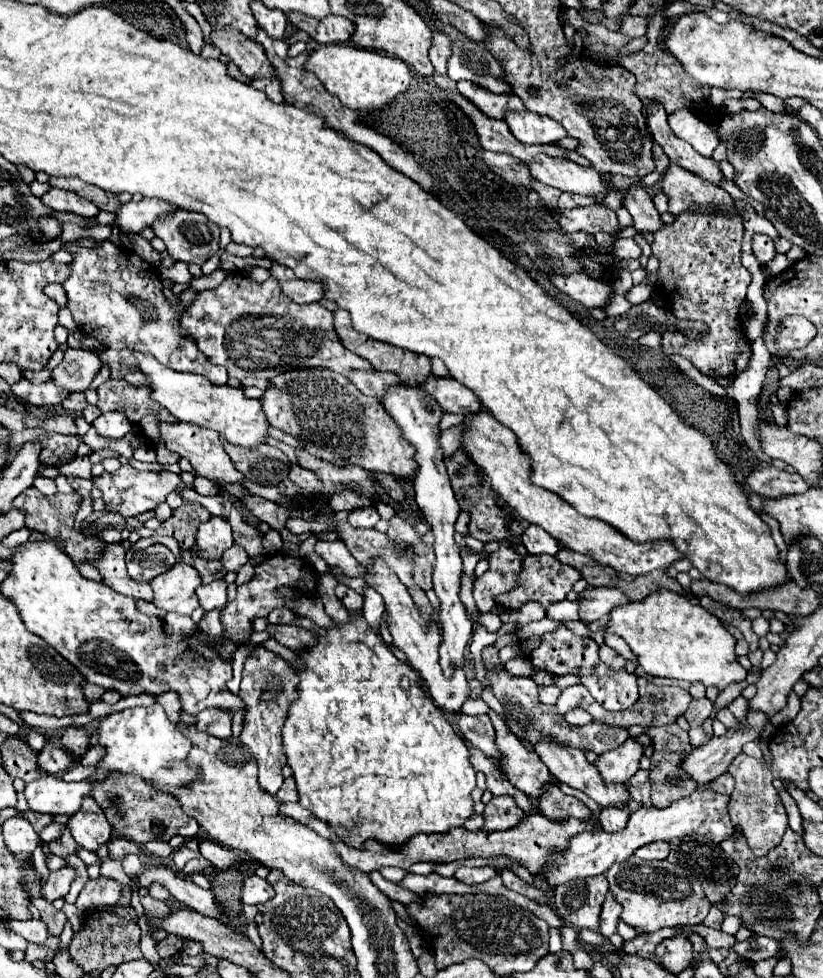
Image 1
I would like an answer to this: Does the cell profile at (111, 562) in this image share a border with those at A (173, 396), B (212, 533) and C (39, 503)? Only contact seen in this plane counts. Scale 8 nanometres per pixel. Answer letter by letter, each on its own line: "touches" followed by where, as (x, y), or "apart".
A: apart
B: apart
C: touches (100, 554)

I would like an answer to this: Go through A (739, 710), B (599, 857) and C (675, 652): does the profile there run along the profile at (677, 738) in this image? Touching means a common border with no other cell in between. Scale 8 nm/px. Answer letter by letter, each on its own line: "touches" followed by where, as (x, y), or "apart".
A: apart
B: touches (673, 801)
C: apart

